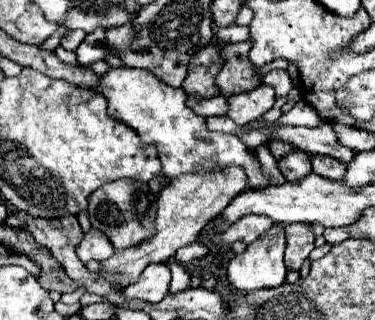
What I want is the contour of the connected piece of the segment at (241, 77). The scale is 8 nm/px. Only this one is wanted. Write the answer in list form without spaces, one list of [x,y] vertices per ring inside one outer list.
[[[250,42],[222,46],[224,66],[216,78],[216,86],[220,88],[222,96],[248,92],[262,84],[258,68],[254,68],[250,60],[246,60],[246,52],[250,52]]]

